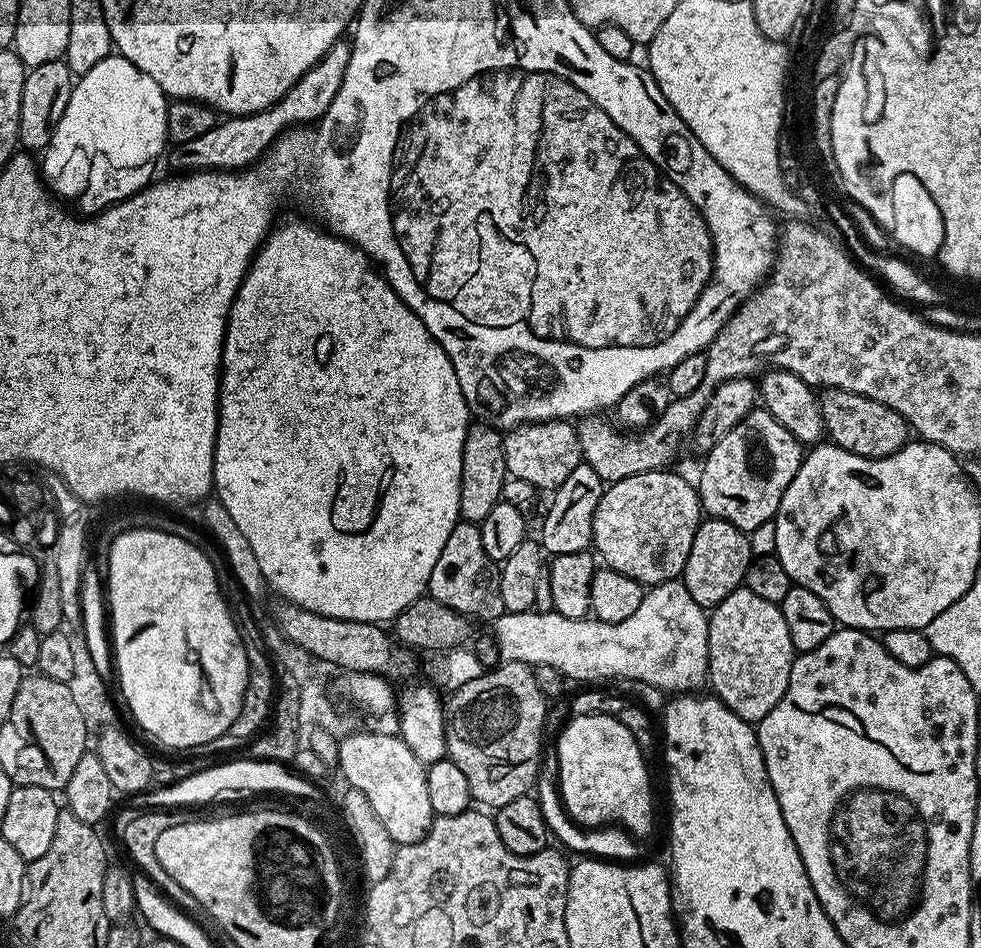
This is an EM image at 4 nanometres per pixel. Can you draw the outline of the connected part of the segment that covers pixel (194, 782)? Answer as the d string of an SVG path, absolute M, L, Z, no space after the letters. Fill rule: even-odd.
M232 760L229 764L216 764L213 768L204 768L185 780L177 779L175 783L157 787L153 794L153 805L156 806L186 806L182 804L208 804L211 800L219 798L223 792L285 792L292 798L313 793L315 783L313 781L289 770L283 763L273 763L267 760ZM174 804L174 805L168 805Z

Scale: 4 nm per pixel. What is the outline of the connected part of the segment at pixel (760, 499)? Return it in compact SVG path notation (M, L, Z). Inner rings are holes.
M757 406L743 413L745 416L723 435L717 439L711 448L707 449L704 460L704 469L698 479L698 491L700 494L700 507L709 517L725 520L734 526L738 526L743 532L751 534L756 527L761 526L767 520L773 519L782 502L782 494L786 494L786 486L798 474L802 459L802 446L763 407Z

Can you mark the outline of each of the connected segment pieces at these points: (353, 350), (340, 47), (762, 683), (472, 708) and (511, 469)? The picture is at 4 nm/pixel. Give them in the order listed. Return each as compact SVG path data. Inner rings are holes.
M288 224L285 228L279 228L268 233L264 243L252 257L252 263L248 265L244 281L240 283L240 289L230 306L228 329L224 335L224 349L220 359L220 417L216 431L212 471L214 496L222 502L222 506L226 506L230 518L234 518L234 526L238 526L238 530L242 530L242 535L246 537L246 542L250 542L250 547L254 550L254 558L258 558L258 566L264 575L265 585L269 589L273 588L287 603L296 604L319 616L329 616L339 620L357 620L367 624L380 624L385 622L384 620L392 622L412 602L427 593L430 574L434 574L434 562L438 562L440 546L446 542L448 530L458 522L457 487L462 478L462 450L466 429L466 421L464 422L466 405L462 386L458 386L458 374L454 374L454 366L446 350L442 350L442 346L430 334L430 330L422 326L422 318L418 318L418 314L414 314L414 310L410 310L410 306L406 306L402 298L398 298L398 294L388 285L387 280L377 271L363 250L354 244L349 244L347 240L341 240L339 236L323 227L315 228L312 224Z
M342 38L290 90L279 100L261 112L249 116L230 116L221 119L206 134L191 139L185 144L177 144L171 149L173 169L185 172L207 172L219 170L230 172L243 170L255 165L256 161L271 148L274 141L290 128L313 123L330 110L334 94L342 90L342 78L346 78L346 66L350 66L351 43Z
M741 586L735 588L721 604L711 609L708 617L707 683L710 685L710 688L712 684L713 690L711 689L711 691L714 693L715 699L722 701L734 714L738 714L738 718L742 718L745 722L753 726L759 725L760 720L766 718L766 714L770 714L770 710L774 710L774 706L778 706L778 702L782 702L782 694L786 694L786 686L790 682L790 670L792 669L793 659L794 649L790 642L790 630L786 630L786 618L782 614L779 604L766 602L766 598L758 598L758 594L754 594L749 588Z
M513 660L473 675L471 680L447 697L444 713L444 733L448 747L446 756L454 762L454 766L458 766L458 770L462 770L462 774L466 774L472 799L477 805L497 810L533 791L540 770L542 745L546 740L544 715L548 708L544 704L547 704L546 697L542 690L538 690L538 682L534 682L532 668Z
M543 420L541 424L520 424L504 436L507 475L536 488L555 490L570 478L574 466L582 463L577 425L568 420Z

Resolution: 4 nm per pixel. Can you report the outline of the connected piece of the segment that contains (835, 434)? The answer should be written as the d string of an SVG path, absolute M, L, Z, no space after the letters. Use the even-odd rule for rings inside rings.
M825 388L819 393L819 398L827 439L842 450L850 450L850 454L882 458L897 452L910 439L908 421L890 406L874 402L874 398L866 398L862 394L854 394L841 388Z

